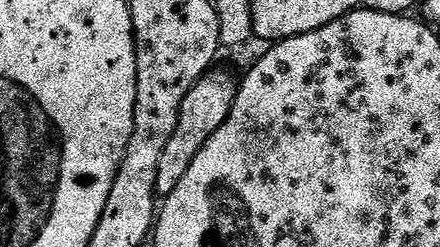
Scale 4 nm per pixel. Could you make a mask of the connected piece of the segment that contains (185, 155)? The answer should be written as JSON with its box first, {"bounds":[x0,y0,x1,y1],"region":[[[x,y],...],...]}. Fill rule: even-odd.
{"bounds":[155,70,238,198],"region":[[[210,70],[205,73],[195,86],[183,98],[183,106],[179,110],[179,126],[175,126],[175,134],[171,134],[171,142],[167,142],[167,147],[163,149],[163,154],[159,154],[159,174],[155,178],[158,197],[164,198],[179,186],[183,179],[183,174],[187,174],[187,169],[191,167],[191,162],[195,162],[195,154],[207,146],[207,138],[227,122],[227,114],[231,114],[231,106],[237,97],[238,81],[232,80],[225,72]]]}

